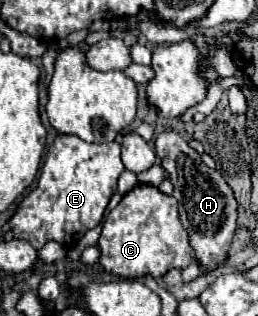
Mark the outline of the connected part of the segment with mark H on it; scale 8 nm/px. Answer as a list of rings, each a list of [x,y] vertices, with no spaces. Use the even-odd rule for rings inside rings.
[[[172,130],[158,134],[156,156],[160,158],[162,168],[168,174],[168,180],[174,184],[172,196],[178,200],[180,220],[196,252],[196,262],[206,270],[214,270],[222,266],[228,258],[228,248],[232,244],[232,236],[238,220],[238,204],[232,188],[228,186],[228,182],[220,172],[208,168],[202,162],[200,154],[194,148],[190,148],[180,134]]]

